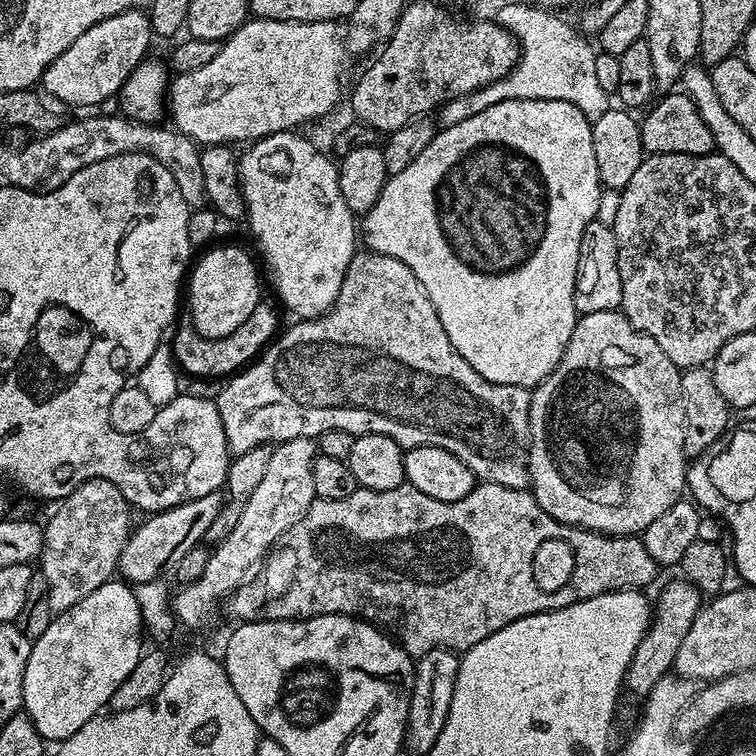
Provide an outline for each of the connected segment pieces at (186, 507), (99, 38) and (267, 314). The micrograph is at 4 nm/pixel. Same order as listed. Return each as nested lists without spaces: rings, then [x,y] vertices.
[[[220,492],[206,494],[206,498],[194,498],[168,508],[165,512],[153,512],[140,525],[131,529],[126,546],[120,555],[118,572],[129,585],[148,584],[156,580],[164,571],[175,569],[186,550],[204,540],[206,530],[214,523],[214,518],[222,510],[225,497]]]
[[[131,8],[122,14],[114,14],[98,26],[86,30],[78,39],[58,54],[44,71],[42,88],[64,104],[77,104],[84,110],[92,110],[95,104],[117,95],[132,71],[149,55],[148,47],[154,41],[152,21],[147,11]]]
[[[261,302],[254,310],[254,314],[250,314],[250,318],[246,318],[246,322],[242,322],[242,326],[238,326],[238,330],[234,330],[234,334],[226,334],[226,338],[206,338],[202,334],[198,334],[191,319],[182,320],[175,325],[174,331],[171,333],[173,336],[172,338],[170,336],[170,345],[177,365],[189,376],[231,377],[261,355],[278,332],[276,312],[268,305],[268,302]]]

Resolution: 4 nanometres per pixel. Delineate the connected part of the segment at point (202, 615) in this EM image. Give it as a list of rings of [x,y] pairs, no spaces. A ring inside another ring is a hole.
[[[299,436],[275,445],[266,466],[266,474],[262,482],[258,482],[258,490],[254,490],[254,494],[250,494],[244,504],[238,526],[234,526],[234,530],[226,534],[224,541],[211,549],[212,557],[210,562],[206,562],[206,571],[202,578],[198,578],[198,582],[183,585],[176,601],[171,601],[175,619],[181,625],[184,623],[188,628],[204,628],[207,624],[214,623],[216,607],[219,604],[221,607],[222,602],[227,601],[245,583],[249,573],[283,541],[288,531],[310,510],[313,500],[316,499],[312,467],[317,455],[318,444],[311,436]]]

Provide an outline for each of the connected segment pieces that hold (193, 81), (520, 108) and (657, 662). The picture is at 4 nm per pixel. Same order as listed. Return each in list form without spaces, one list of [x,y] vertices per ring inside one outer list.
[[[250,18],[247,22],[220,44],[218,54],[206,62],[206,66],[198,66],[198,70],[179,73],[171,81],[166,101],[167,111],[170,113],[171,123],[177,132],[186,134],[190,139],[195,140],[201,146],[209,144],[227,144],[229,146],[243,145],[245,142],[255,142],[279,132],[290,132],[299,129],[299,124],[308,124],[311,120],[320,120],[327,112],[336,108],[340,95],[344,92],[344,83],[348,80],[348,48],[344,45],[344,36],[340,33],[341,25],[335,20],[319,20],[318,22],[294,22],[293,20],[261,20]]]
[[[507,100],[482,110],[482,114],[474,114],[474,118],[466,118],[466,122],[458,122],[458,126],[441,127],[436,137],[402,170],[402,174],[388,177],[382,194],[378,194],[378,202],[362,216],[362,240],[371,251],[386,254],[390,258],[398,258],[422,282],[422,290],[434,302],[434,310],[438,310],[438,318],[442,322],[442,330],[446,330],[446,338],[450,338],[450,346],[486,382],[509,384],[533,389],[541,384],[558,366],[566,346],[570,342],[570,334],[574,334],[574,326],[578,313],[574,306],[574,286],[578,258],[582,246],[582,234],[586,226],[596,219],[598,202],[602,185],[598,174],[598,162],[594,162],[594,138],[592,137],[592,121],[587,120],[574,106],[565,100]]]
[[[677,578],[672,580],[654,600],[652,621],[648,626],[642,642],[638,644],[634,658],[625,676],[625,689],[644,700],[648,697],[656,682],[667,675],[675,665],[678,649],[682,640],[693,625],[694,618],[702,607],[702,594],[689,580]]]

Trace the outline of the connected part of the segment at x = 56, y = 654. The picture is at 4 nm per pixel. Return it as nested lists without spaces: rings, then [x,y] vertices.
[[[123,579],[107,580],[98,586],[98,590],[94,590],[94,594],[86,594],[86,598],[82,598],[82,602],[75,604],[70,611],[59,613],[58,618],[53,618],[50,626],[46,626],[46,634],[32,641],[22,682],[22,708],[28,713],[30,722],[34,722],[34,730],[38,730],[45,742],[63,742],[78,734],[86,722],[96,719],[108,708],[114,690],[118,690],[130,670],[138,666],[142,655],[141,601],[131,591],[135,592]]]

